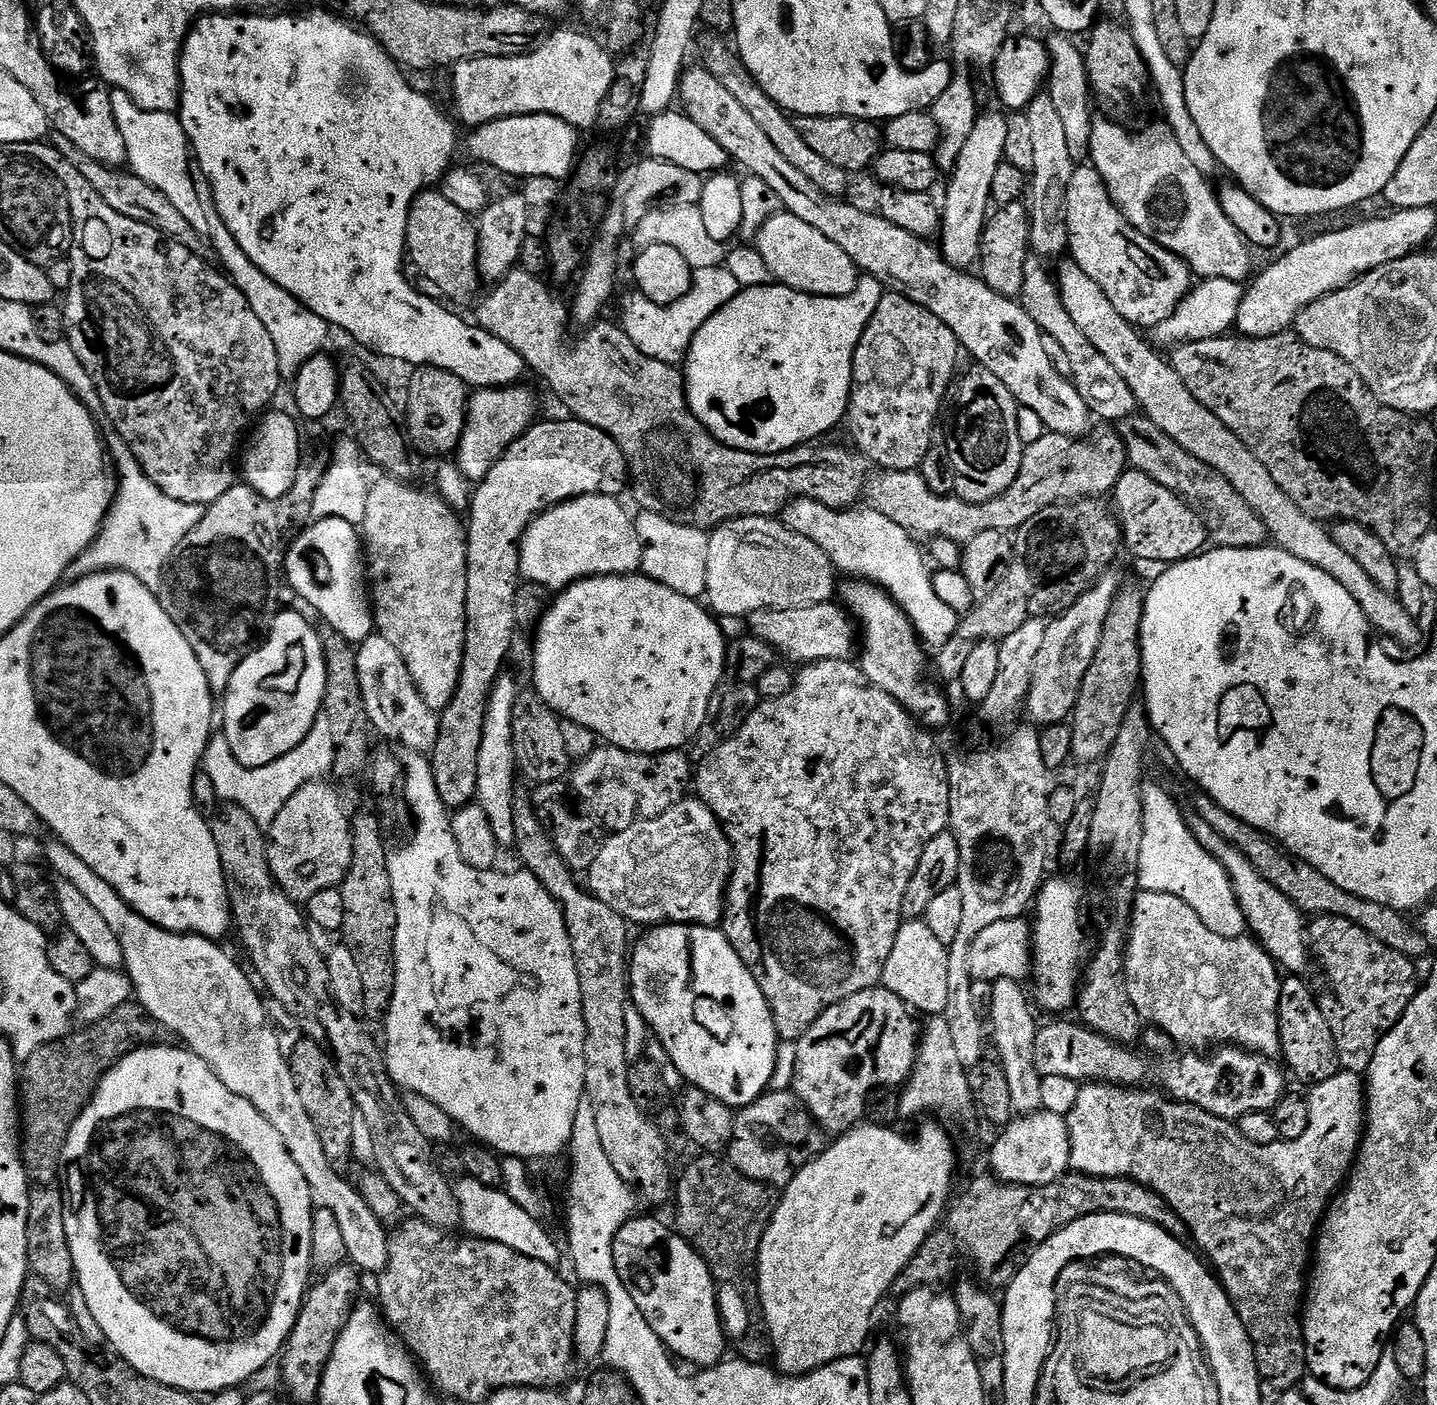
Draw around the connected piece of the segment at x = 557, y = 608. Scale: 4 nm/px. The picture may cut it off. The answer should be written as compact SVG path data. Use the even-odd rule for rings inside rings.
M643 574L631 576L591 576L585 580L574 582L555 597L556 600L547 605L535 629L536 665L532 668L532 676L536 679L534 690L564 720L573 720L586 730L594 730L601 741L614 748L625 748L627 752L675 752L687 749L687 744L709 723L707 707L714 692L722 688L726 673L724 671L724 654L726 639L720 629L721 621L714 618L713 613L699 599L678 594L678 590L670 590L670 586L662 586Z

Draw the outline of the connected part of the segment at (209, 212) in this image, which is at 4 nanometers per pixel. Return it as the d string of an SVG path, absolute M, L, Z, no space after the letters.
M203 178L197 179L196 189L206 217L206 236L210 241L210 248L216 251L216 256L220 259L219 267L243 294L246 302L250 302L250 310L254 310L254 314L258 314L262 326L266 326L266 330L274 342L274 350L278 350L281 377L296 377L310 357L321 355L325 351L324 343L328 340L330 325L322 318L318 318L318 314L314 314L314 310L310 310L302 302L298 302L298 298L294 298L294 294L282 290L282 286L278 286L278 282L266 278L266 274L262 274L262 270L258 270L258 266L254 266L254 262L250 262L246 250L242 250L242 246L238 246L238 238L234 238L234 234L230 234L226 222L222 222L222 214L218 214L218 206L214 202L214 194L208 181Z

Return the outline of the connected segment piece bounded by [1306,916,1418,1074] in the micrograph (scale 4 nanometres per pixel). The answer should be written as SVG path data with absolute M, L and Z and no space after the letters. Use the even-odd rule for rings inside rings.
M1317 916L1307 925L1310 952L1320 959L1328 989L1319 997L1322 1014L1330 1022L1338 1046L1340 1067L1346 1072L1367 1073L1382 1038L1402 1018L1418 991L1417 965L1410 958L1366 934L1362 926L1337 916Z

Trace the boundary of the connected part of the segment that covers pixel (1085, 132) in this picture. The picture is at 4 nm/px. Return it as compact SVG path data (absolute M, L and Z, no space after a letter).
M1052 34L1052 37L1046 40L1050 62L1046 79L1046 95L1054 102L1054 110L1058 110L1070 146L1070 154L1078 162L1084 162L1089 159L1088 147L1094 119L1094 113L1092 113L1094 93L1088 83L1085 53L1081 45L1079 48L1072 40L1075 39L1068 34Z

